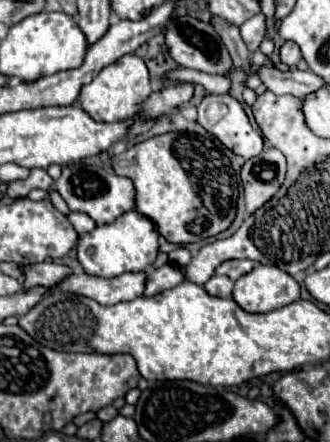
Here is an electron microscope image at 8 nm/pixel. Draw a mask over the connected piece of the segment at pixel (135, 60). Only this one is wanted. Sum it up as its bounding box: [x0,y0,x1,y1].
[78,55,152,123]

